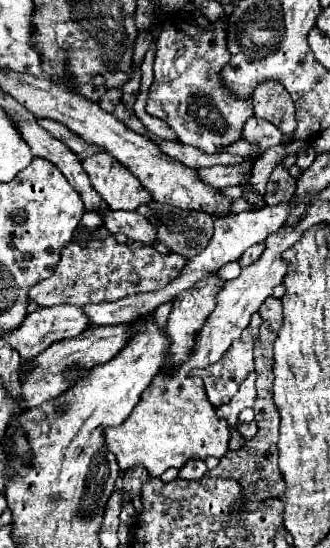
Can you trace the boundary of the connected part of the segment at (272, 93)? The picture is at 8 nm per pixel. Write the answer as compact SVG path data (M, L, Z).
M263 81L253 91L253 105L255 117L263 117L277 125L283 133L283 145L289 145L297 129L297 119L295 105L287 89L279 81Z

